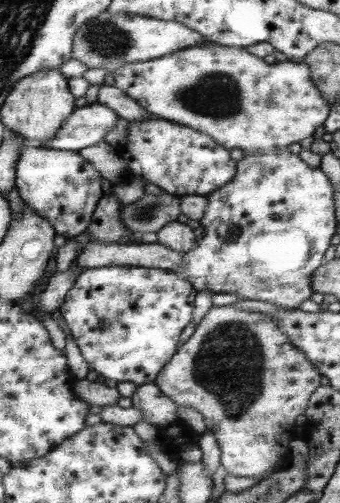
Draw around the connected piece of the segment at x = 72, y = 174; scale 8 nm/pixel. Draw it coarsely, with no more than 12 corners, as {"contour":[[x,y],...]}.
{"contour":[[20,149],[16,188],[66,239],[106,178],[79,152]]}

